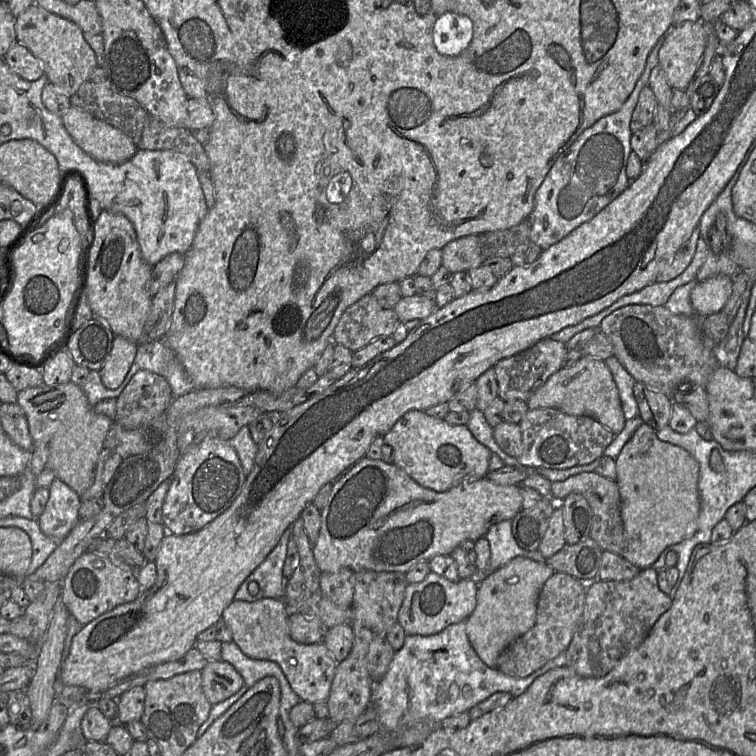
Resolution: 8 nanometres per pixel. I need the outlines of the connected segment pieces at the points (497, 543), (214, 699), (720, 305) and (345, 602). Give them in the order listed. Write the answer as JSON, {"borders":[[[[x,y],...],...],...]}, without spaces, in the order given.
{"borders":[[[[503,520],[492,525],[484,538],[490,544],[490,562],[486,570],[478,570],[472,579],[478,584],[498,568],[505,566],[516,557],[525,557],[539,563],[546,563],[546,559],[538,550],[528,551],[521,548],[512,534],[512,521]]],[[[222,659],[208,661],[200,672],[202,691],[211,705],[228,699],[244,685],[237,670]]],[[[717,275],[698,282],[690,294],[695,315],[700,319],[723,311],[733,288],[733,279],[727,275]]],[[[342,568],[335,573],[321,573],[321,593],[336,605],[351,608],[354,595],[353,574],[348,568]]]]}

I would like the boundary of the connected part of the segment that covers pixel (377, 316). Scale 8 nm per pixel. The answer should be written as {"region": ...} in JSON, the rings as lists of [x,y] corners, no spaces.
{"region":[[[371,292],[344,311],[332,342],[355,352],[379,337],[391,336],[399,323],[395,311],[383,308]]]}

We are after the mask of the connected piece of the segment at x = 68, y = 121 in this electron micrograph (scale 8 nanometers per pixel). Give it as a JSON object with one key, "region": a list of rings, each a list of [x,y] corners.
{"region":[[[71,106],[62,121],[76,145],[97,161],[123,164],[138,150],[123,132],[77,107]]]}

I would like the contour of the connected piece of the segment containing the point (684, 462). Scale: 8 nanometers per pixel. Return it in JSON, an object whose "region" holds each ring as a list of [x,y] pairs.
{"region":[[[644,422],[624,445],[615,465],[626,540],[622,556],[640,570],[653,567],[668,546],[697,532],[699,464],[685,449],[659,440],[656,431]]]}

